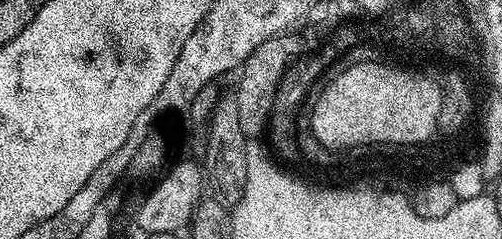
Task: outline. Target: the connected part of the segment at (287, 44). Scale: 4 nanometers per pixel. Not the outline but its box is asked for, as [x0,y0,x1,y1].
[234,32,305,139]

